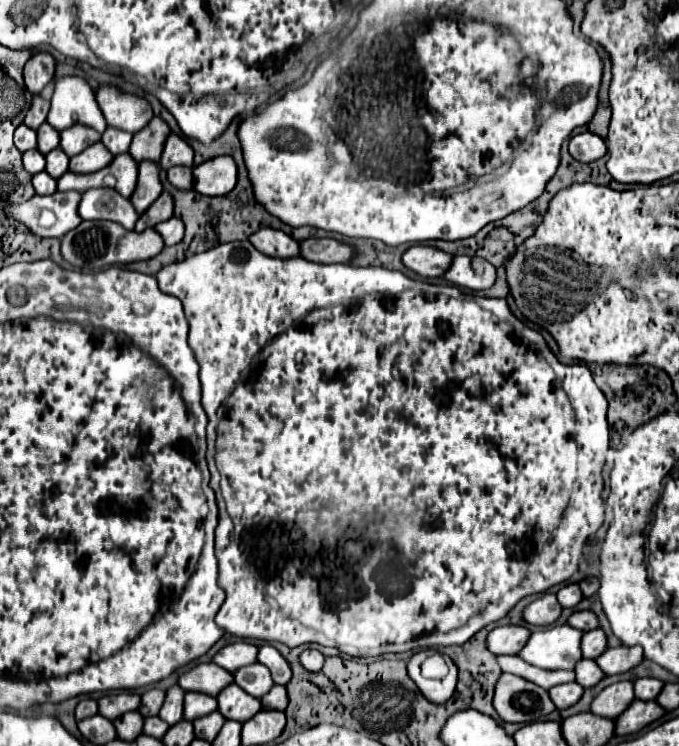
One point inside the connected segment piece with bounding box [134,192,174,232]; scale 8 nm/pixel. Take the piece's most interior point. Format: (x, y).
(161, 210)

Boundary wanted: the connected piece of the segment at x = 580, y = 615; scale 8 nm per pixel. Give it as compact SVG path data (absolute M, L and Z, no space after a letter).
M584 610L584 612L574 612L574 614L568 618L568 624L574 626L574 628L578 628L578 630L582 630L582 632L598 628L596 616L594 616L592 612L588 612L588 610Z

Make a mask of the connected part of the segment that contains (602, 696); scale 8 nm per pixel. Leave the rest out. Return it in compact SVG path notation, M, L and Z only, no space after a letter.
M618 682L608 688L604 688L590 704L590 712L602 718L614 720L620 712L626 710L626 706L634 700L632 694L632 682Z

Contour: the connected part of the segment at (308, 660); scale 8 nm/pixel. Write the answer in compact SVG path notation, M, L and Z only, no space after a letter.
M308 648L308 650L304 650L304 652L300 654L300 664L302 664L306 670L310 670L310 672L318 672L318 670L322 668L322 664L324 664L324 656L322 656L318 650Z

